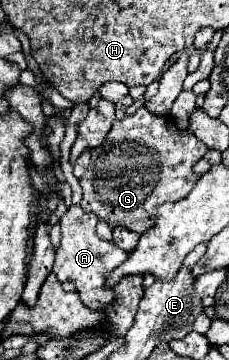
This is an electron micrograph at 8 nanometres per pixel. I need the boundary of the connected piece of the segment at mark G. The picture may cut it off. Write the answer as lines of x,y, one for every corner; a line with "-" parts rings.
145,107
137,113
117,119
103,143
91,151
91,165
83,173
81,187
83,211
95,213
111,227
125,227
143,233
153,225
153,207
185,199
201,177
195,175
195,163
205,155
207,145
185,129
179,131
171,117
151,115

